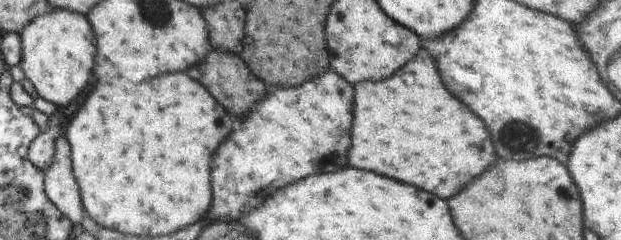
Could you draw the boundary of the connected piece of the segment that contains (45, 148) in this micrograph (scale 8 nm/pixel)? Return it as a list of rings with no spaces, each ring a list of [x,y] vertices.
[[[54,114],[49,116],[48,129],[45,133],[39,133],[28,149],[29,161],[44,172],[54,163],[56,155],[56,145],[59,135],[61,135],[61,125],[59,118]]]

